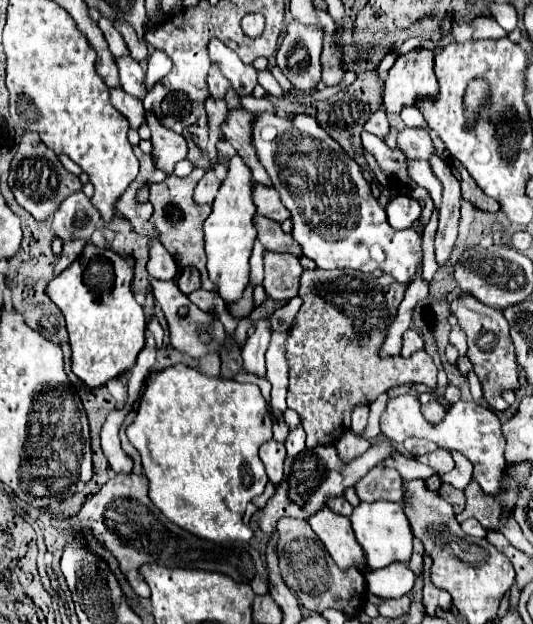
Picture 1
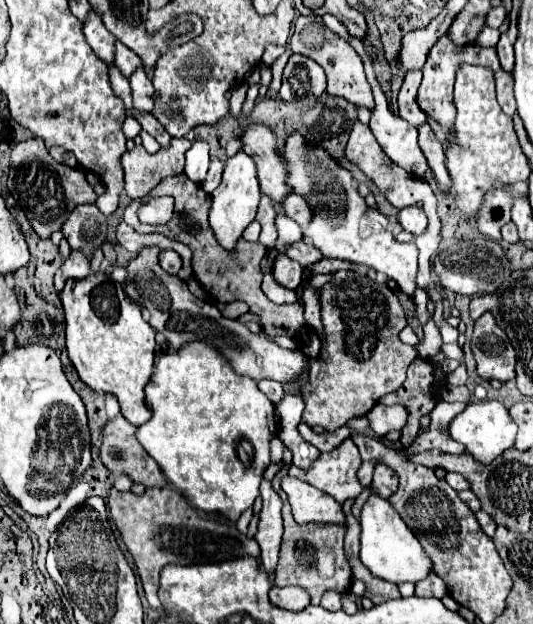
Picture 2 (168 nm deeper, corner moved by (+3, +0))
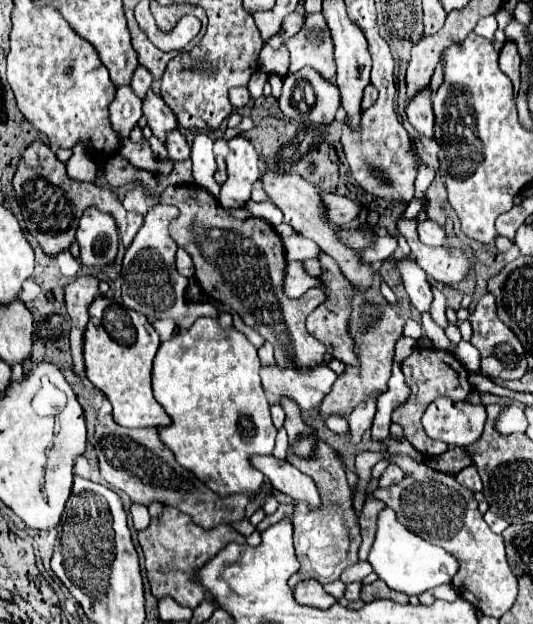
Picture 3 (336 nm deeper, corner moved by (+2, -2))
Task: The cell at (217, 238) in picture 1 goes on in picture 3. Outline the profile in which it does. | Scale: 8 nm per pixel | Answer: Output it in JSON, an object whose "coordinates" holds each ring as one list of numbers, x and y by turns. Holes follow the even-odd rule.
{"coordinates":[[235,135,229,141,227,181,221,187,219,203,223,207,243,207,251,197,251,187,259,179,259,153,249,139]]}

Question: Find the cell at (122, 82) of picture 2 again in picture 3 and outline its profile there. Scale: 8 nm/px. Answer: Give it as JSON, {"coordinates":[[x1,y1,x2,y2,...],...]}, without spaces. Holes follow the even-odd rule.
{"coordinates":[[129,85,119,87,117,91,129,91,129,95,117,95,113,99,113,105,109,109,109,117,113,121,113,127,119,125,119,137,127,137,131,133,131,129,137,125,137,121,141,119,143,111,141,111,141,99,133,93,133,89]]}

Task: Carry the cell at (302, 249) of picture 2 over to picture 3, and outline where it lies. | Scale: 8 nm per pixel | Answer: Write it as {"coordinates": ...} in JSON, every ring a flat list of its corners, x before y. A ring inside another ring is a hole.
{"coordinates":[[321,253,321,255,319,255,319,261,321,261,321,267,323,267,321,279,323,279,323,283,329,287,331,293,329,293,325,305,317,307,317,309,307,317,307,329,309,329,309,333,313,333,319,341,325,343,327,351,329,351,335,359,343,361,345,365,357,367,357,365,359,365,359,357,357,357,357,353,355,353,355,341,353,341,353,337,349,337,349,305,351,305,351,301,353,301,353,285,349,283,349,279,347,279,345,275,341,275,339,265,337,265,329,255]]}

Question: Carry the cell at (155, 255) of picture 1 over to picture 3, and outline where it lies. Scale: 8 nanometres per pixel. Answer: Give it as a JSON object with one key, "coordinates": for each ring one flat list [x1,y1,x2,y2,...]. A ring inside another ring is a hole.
{"coordinates":[[179,249,179,251,177,251,175,265,177,265,177,269,179,269,179,273,181,273,181,275,185,275,185,277,193,277,193,275,195,275,193,261,191,261,189,253,185,253,185,249]]}

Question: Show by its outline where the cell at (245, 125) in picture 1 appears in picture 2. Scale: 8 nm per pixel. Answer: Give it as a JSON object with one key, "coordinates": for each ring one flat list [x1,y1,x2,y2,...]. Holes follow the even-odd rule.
{"coordinates":[[250,123,244,131,242,151,250,155,258,167,260,191,272,201,282,201,290,187,286,185,286,165,278,155,278,139,274,131,264,123]]}

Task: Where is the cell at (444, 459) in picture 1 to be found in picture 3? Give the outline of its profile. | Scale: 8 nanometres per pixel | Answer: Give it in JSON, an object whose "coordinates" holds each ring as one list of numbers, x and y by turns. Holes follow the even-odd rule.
{"coordinates":[[449,397,435,399,423,413,421,422,431,439,449,445,473,445,485,427,485,407,465,401,451,401]]}

